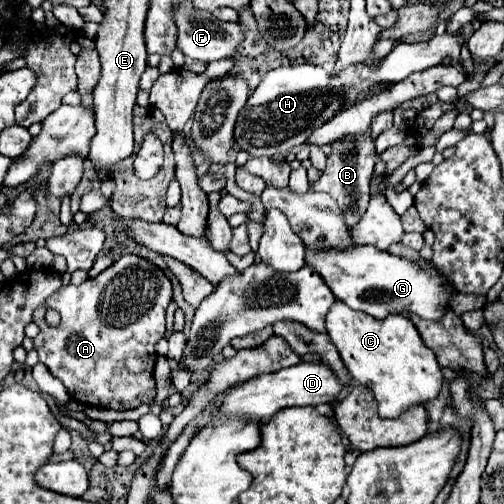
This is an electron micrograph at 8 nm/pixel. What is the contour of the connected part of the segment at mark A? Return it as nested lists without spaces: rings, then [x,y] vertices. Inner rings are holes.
[[[133,254],[121,256],[97,278],[85,280],[81,286],[69,284],[59,288],[53,296],[49,296],[49,300],[45,300],[41,308],[37,308],[33,322],[39,326],[39,334],[33,338],[33,344],[39,354],[39,362],[65,384],[71,400],[77,400],[79,404],[113,410],[133,410],[141,404],[151,404],[155,398],[155,344],[165,336],[165,312],[171,296],[173,286],[169,278],[155,268],[153,262]],[[47,308],[53,308],[61,314],[61,324],[57,328],[41,324],[43,310]]]

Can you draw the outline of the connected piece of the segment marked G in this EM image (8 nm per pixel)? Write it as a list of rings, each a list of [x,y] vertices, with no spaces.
[[[353,246],[345,250],[305,250],[307,266],[315,268],[331,292],[353,310],[363,310],[375,318],[389,314],[417,314],[425,320],[441,320],[451,308],[451,298],[457,290],[441,276],[431,260],[411,262],[373,246]]]

